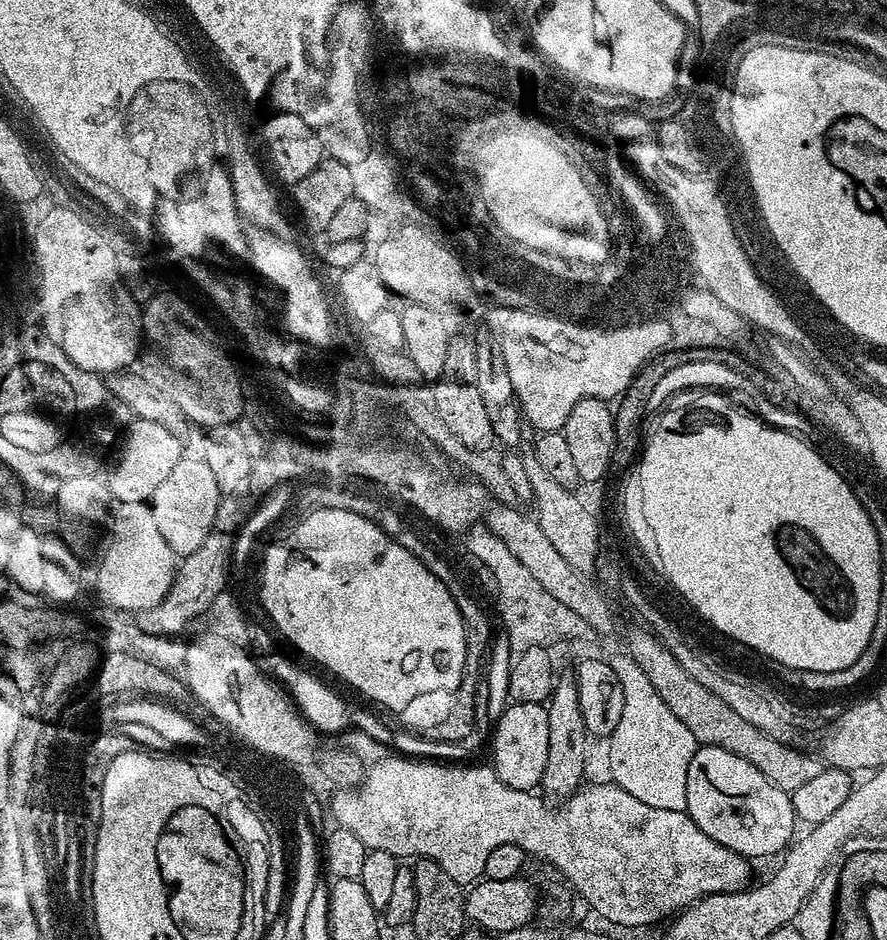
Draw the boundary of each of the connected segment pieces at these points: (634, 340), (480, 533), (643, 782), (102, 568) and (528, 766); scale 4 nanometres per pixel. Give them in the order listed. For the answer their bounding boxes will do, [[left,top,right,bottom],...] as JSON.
[[498,318,673,433],[466,527,586,653],[606,656,698,812],[96,503,178,611],[490,702,550,792]]

